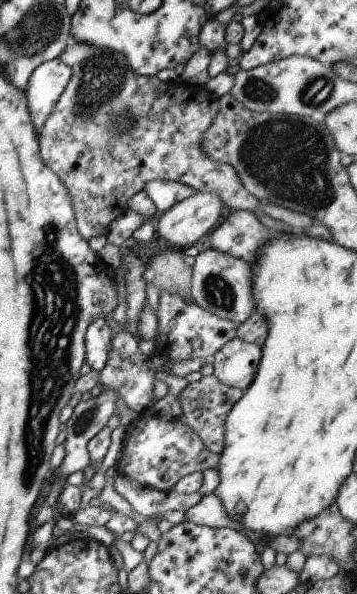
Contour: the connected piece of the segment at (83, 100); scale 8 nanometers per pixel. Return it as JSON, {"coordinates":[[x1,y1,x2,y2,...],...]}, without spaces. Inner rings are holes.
{"coordinates":[[71,34,68,38,68,43,66,44,64,51,58,56,58,59,62,63,69,66,72,73,67,86,65,86,63,92,59,95,53,110,48,114,48,117,42,124,40,133,38,134,39,154,41,154,43,164,45,164,49,170,53,171,57,175,57,178,63,183,63,186,65,186,70,198,70,203,72,204,77,232,83,239,89,240,91,237,105,234,109,223,111,223,112,220,115,220,118,216,121,216,123,212,127,210,127,200,129,200,129,198,131,198,131,196,133,196,133,194,136,192,144,190,145,184,147,184,149,181,154,180,177,181,181,184,187,185,189,188,192,188,197,192,215,193,220,197,224,206,230,208,231,211,235,209,243,209,253,213,255,210,257,210,257,208,261,208,261,211,267,214,267,216,275,218,275,220,281,220,281,222,285,222,285,224,289,224,292,229,304,229,308,226,319,225,317,219,310,218,306,214,291,211,277,205,267,204,267,202,258,201,254,196,251,196,251,194,245,190,245,187,242,185,241,180,239,180,239,177,232,166,216,160,211,160,202,151,202,136,204,135,206,128,212,123,215,116,215,111,217,109,216,99,213,97,211,92,207,90,207,83,203,86,195,87,189,83,181,82,179,79,166,83,159,81,155,75,138,75,128,67,126,58,121,53,107,51,104,48,89,46,88,44,78,43,71,36],[117,115,130,116,130,127,122,133,119,133,114,128,114,118]]}

